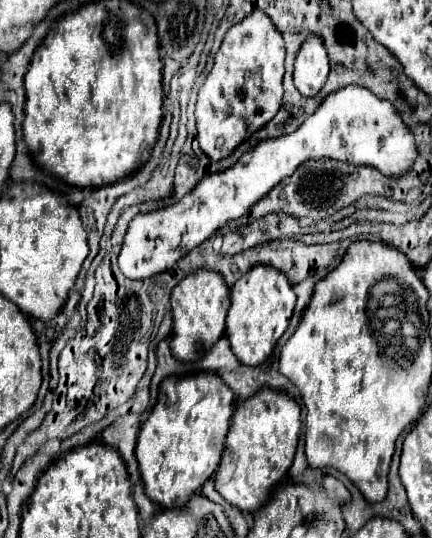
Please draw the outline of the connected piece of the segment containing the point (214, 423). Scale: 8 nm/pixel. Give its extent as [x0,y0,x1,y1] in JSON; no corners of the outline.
[136,372,234,508]

